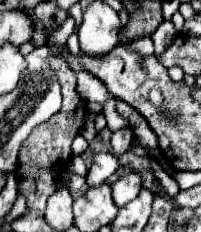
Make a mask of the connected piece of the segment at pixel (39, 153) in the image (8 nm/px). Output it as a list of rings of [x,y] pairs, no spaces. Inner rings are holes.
[[[67,16],[65,22],[49,38],[49,66],[51,70],[55,70],[55,76],[63,86],[63,108],[59,114],[55,114],[55,118],[34,128],[27,142],[23,142],[21,152],[19,152],[17,180],[19,180],[19,194],[27,200],[27,210],[37,210],[37,212],[45,210],[47,198],[57,190],[55,184],[71,160],[71,142],[85,124],[85,116],[75,116],[75,112],[83,106],[83,100],[75,90],[75,72],[69,66],[69,62],[59,56],[67,38],[73,34],[73,28],[75,28],[75,20],[73,16]]]

